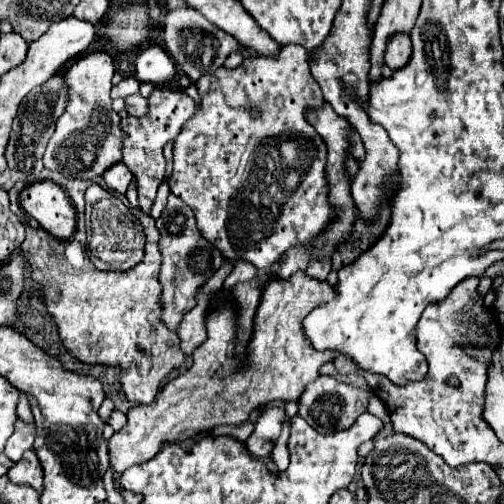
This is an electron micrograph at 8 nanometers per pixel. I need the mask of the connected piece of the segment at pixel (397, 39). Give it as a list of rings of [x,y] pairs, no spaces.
[[[395,34],[393,38],[389,38],[387,50],[385,50],[385,64],[391,70],[399,70],[409,62],[409,58],[411,58],[409,34]]]

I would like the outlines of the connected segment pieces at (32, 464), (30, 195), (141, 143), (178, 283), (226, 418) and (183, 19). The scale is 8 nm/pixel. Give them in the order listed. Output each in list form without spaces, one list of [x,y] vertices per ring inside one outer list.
[[[27,450],[23,454],[23,458],[9,468],[7,476],[15,484],[33,486],[37,492],[43,490],[43,468],[41,468],[41,462],[33,450]]]
[[[33,182],[21,192],[21,208],[27,216],[57,240],[69,240],[75,232],[75,208],[55,182]]]
[[[155,88],[149,94],[149,114],[145,118],[135,118],[127,116],[121,118],[121,130],[125,130],[123,138],[123,164],[133,172],[135,184],[137,184],[137,194],[139,194],[139,208],[149,214],[155,192],[159,184],[163,182],[165,176],[165,158],[163,158],[163,146],[173,140],[181,126],[195,114],[195,102],[189,98],[185,92],[173,92],[173,90],[163,90]]]
[[[169,196],[169,202],[157,220],[157,228],[161,232],[159,250],[163,256],[163,266],[159,274],[159,282],[163,286],[161,292],[161,322],[169,326],[169,330],[177,330],[181,324],[181,318],[197,304],[197,292],[199,288],[215,274],[215,270],[225,262],[223,256],[217,252],[217,248],[207,242],[201,232],[197,230],[193,210],[181,202],[177,196]]]
[[[295,272],[289,280],[269,280],[263,288],[261,304],[255,312],[253,336],[251,336],[251,342],[247,346],[247,364],[245,366],[241,362],[237,362],[237,358],[233,356],[235,332],[237,332],[235,306],[231,302],[221,302],[207,316],[207,340],[193,352],[191,368],[185,374],[177,376],[175,380],[167,382],[163,386],[163,390],[157,394],[153,404],[133,406],[127,412],[127,424],[109,438],[109,456],[111,456],[109,466],[111,466],[111,470],[115,474],[121,474],[129,466],[141,464],[141,462],[147,462],[149,458],[153,458],[157,454],[157,450],[161,450],[161,446],[165,446],[165,444],[193,438],[193,436],[197,436],[201,432],[209,432],[221,424],[241,424],[249,418],[249,414],[259,404],[271,404],[271,402],[279,402],[279,400],[281,402],[299,400],[303,388],[319,376],[319,368],[325,362],[331,362],[335,356],[329,350],[327,352],[313,350],[311,344],[307,342],[303,330],[301,330],[301,322],[315,306],[319,306],[321,302],[333,300],[333,298],[335,298],[333,286],[329,286],[327,282],[319,282],[319,280],[309,278],[305,272]]]
[[[177,8],[167,12],[161,22],[161,28],[163,28],[163,44],[167,54],[171,54],[173,62],[181,66],[181,70],[191,78],[191,82],[197,82],[201,74],[221,68],[225,58],[231,52],[237,52],[239,48],[239,42],[233,36],[211,24],[205,16],[201,16],[193,8]]]

